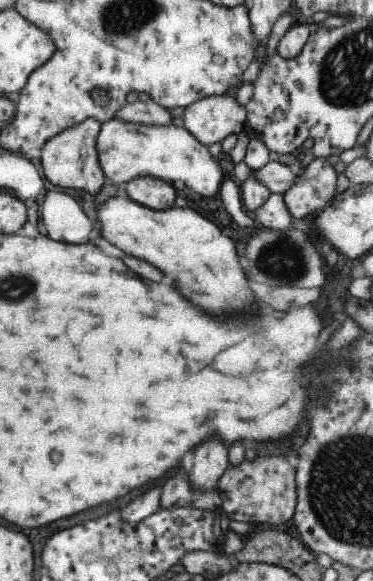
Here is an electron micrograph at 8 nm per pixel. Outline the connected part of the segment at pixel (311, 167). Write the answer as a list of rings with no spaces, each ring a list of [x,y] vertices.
[[[315,157],[308,163],[295,184],[281,195],[291,218],[305,218],[327,206],[336,194],[335,169],[325,157]]]

